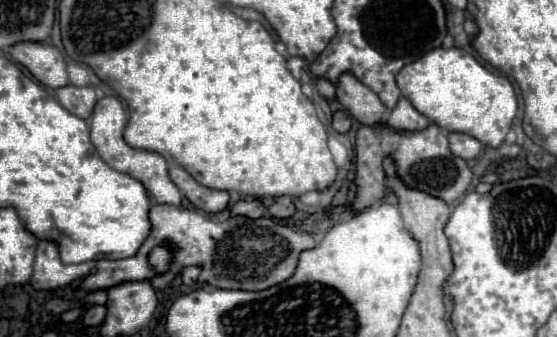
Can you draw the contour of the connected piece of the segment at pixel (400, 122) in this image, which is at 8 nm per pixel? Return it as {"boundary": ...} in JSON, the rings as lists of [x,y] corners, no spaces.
{"boundary":[[[401,97],[397,107],[387,117],[387,125],[395,131],[423,131],[429,127],[429,121],[405,97]]]}

